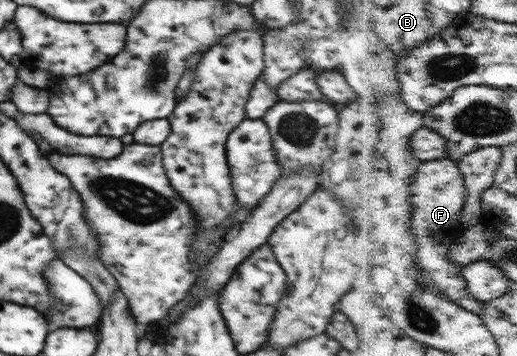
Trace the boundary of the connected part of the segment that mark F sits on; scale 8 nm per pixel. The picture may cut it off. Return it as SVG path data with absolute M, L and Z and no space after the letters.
M451 157L423 161L411 189L411 203L414 205L414 232L418 239L417 265L424 271L428 283L432 283L470 312L483 316L488 302L482 302L471 295L464 275L464 266L456 264L449 255L452 246L460 242L467 231L462 223L462 213L466 208L469 188L460 163Z

